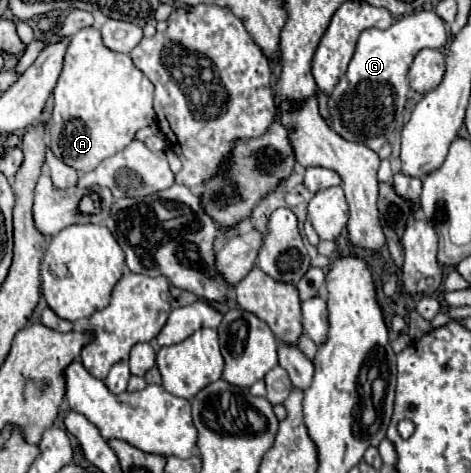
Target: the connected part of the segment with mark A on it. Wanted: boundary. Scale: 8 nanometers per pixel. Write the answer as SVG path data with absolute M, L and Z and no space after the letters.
M82 28L70 38L64 68L52 96L50 148L54 156L78 172L94 170L104 158L124 150L140 128L156 122L152 96L152 82L136 68L130 54L108 50L100 30Z

